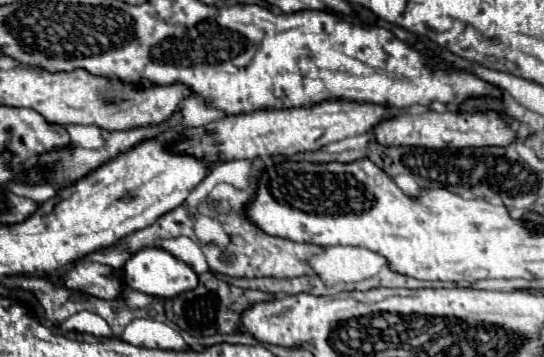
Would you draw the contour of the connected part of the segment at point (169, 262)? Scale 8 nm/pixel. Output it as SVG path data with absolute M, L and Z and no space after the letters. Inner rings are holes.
M146 247L140 249L138 253L134 253L122 267L120 271L122 281L126 283L126 287L146 293L146 295L154 295L154 297L162 297L162 299L170 299L182 291L194 289L198 285L198 277L196 273L182 261L178 261L174 255L170 255L164 249L156 249L156 247Z

